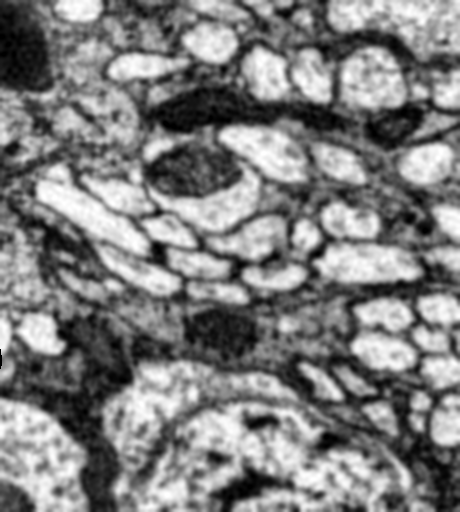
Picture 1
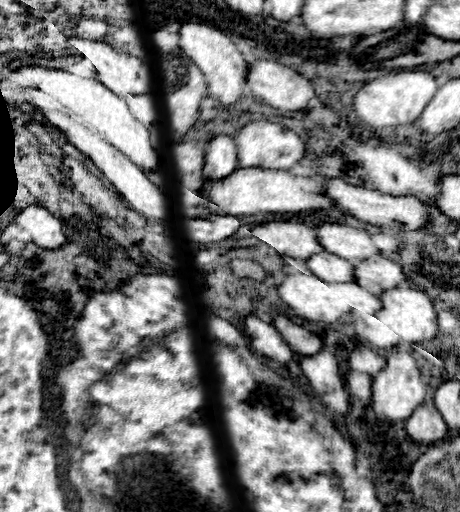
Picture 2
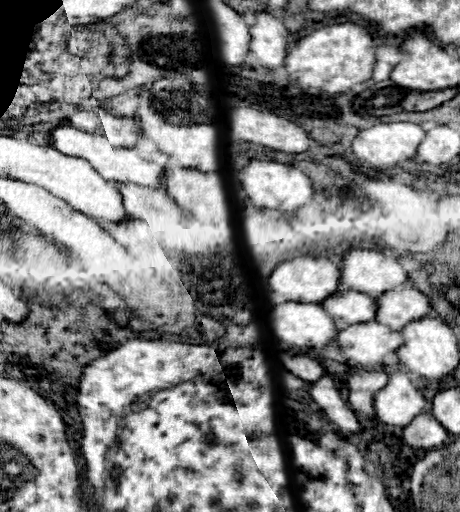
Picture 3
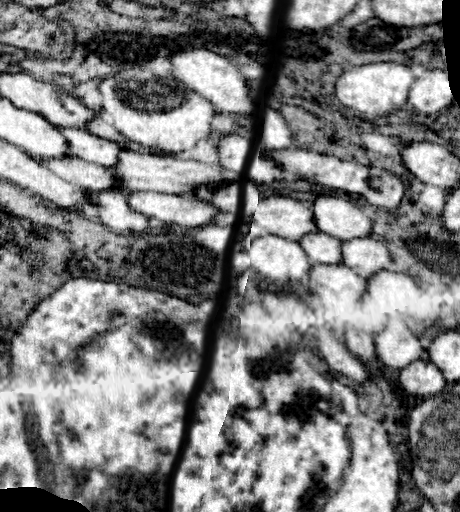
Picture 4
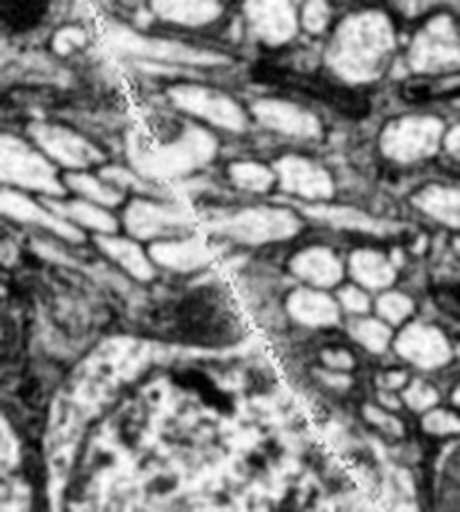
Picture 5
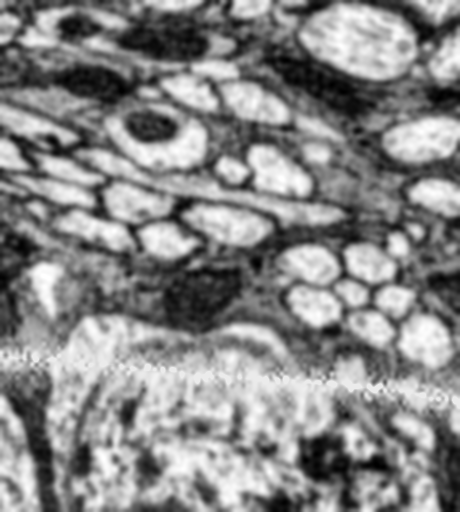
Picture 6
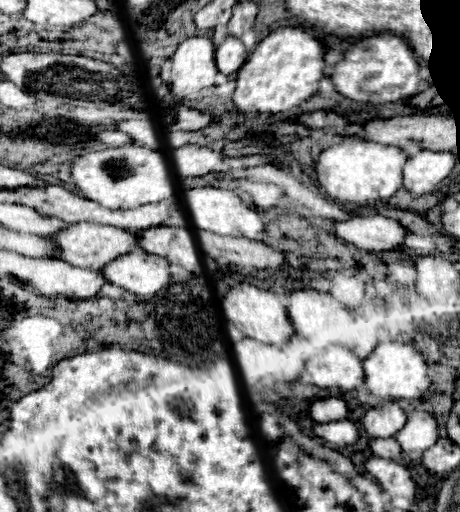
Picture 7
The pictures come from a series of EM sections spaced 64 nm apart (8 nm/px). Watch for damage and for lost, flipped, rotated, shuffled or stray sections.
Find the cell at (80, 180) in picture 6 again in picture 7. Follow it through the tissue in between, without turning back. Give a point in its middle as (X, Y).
(18, 218)

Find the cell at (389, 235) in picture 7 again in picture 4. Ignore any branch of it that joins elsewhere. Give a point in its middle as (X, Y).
(430, 163)

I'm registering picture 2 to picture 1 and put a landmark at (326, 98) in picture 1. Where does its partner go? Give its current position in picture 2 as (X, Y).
(295, 22)

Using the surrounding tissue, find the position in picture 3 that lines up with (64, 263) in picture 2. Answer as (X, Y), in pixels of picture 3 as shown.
(48, 343)

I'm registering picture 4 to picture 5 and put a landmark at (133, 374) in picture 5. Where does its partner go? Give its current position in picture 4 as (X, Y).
(93, 316)

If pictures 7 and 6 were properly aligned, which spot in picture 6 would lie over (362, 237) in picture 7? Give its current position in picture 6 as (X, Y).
(413, 193)

